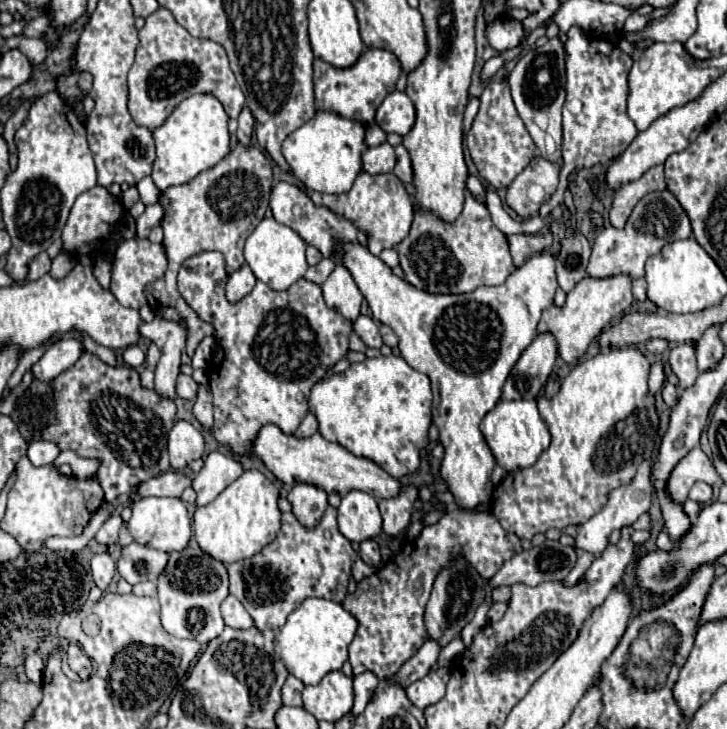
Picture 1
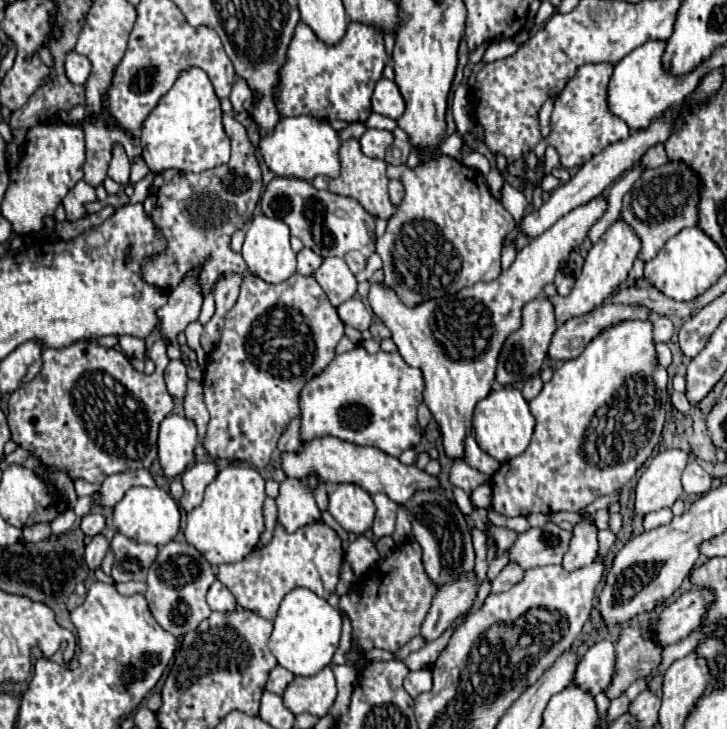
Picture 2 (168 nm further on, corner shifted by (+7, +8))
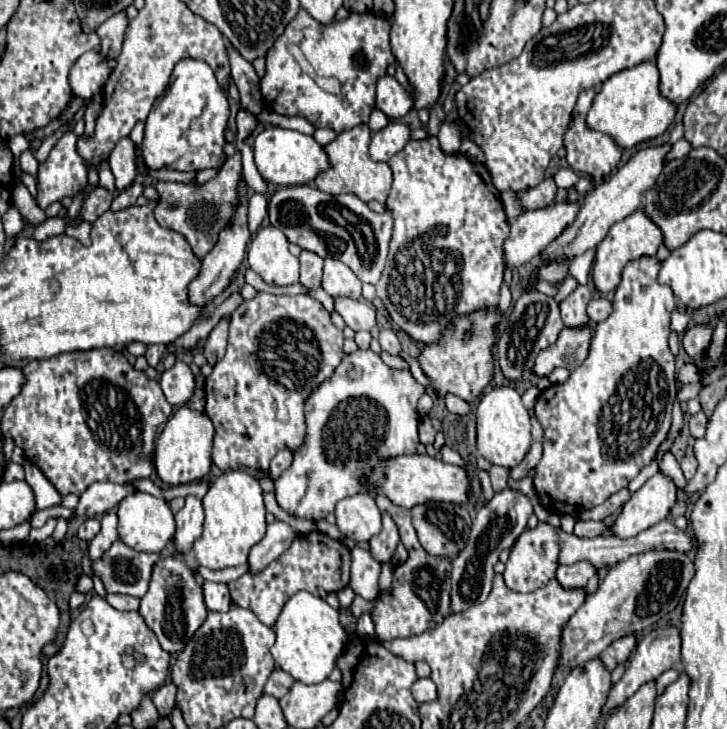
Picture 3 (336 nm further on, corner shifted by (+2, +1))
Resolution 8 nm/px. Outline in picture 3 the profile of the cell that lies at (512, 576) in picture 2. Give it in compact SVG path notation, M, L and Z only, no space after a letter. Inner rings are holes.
M539 522L535 530L527 530L521 534L517 544L511 548L511 556L507 560L503 578L509 590L513 592L533 592L541 586L545 586L557 570L557 554L559 554L559 544L557 544L557 532L545 524Z

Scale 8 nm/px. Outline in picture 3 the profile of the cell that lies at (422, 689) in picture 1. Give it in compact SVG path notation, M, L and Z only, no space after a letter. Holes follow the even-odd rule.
M419 678L413 686L411 686L411 694L413 698L423 704L423 702L431 702L437 698L437 692L435 692L435 684L431 678Z

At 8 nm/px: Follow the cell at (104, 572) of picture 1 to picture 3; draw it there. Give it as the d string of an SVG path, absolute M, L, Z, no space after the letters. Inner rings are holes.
M107 512L101 520L101 532L89 542L89 558L91 562L95 562L97 558L101 558L101 554L105 550L109 550L109 546L119 538L117 534L117 514L115 512Z

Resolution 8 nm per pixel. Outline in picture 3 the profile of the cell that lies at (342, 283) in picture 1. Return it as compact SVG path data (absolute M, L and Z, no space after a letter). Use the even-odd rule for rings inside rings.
M335 258L325 260L321 286L333 298L337 296L345 296L353 300L361 298L361 280L351 272L351 268L347 268L343 262Z

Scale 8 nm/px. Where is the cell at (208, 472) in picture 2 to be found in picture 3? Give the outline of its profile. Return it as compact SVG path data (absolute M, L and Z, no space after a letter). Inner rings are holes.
M187 496L185 506L175 514L175 546L179 552L189 552L193 542L203 532L203 504L197 496Z

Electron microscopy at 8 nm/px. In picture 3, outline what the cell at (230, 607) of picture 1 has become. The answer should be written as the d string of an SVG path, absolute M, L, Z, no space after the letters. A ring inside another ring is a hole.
M203 582L203 594L205 594L205 606L215 612L225 612L231 608L231 596L227 584L215 584L215 582Z

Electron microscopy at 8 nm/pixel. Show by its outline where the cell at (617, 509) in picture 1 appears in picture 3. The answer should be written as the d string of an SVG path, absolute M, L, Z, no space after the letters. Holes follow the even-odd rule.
M575 562L567 568L557 570L557 580L565 588L583 588L589 578L595 574L595 566L591 562Z

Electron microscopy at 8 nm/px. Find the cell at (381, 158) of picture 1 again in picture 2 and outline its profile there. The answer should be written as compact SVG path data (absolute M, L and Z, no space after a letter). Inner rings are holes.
M366 129L366 133L360 137L360 145L364 155L384 159L386 149L392 145L394 135L392 131L380 131L380 129Z

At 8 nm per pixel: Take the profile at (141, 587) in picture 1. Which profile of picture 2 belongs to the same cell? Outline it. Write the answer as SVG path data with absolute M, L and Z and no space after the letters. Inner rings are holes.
M128 581L128 583L118 583L116 585L120 595L134 595L134 593L144 593L144 583L136 583L136 581Z

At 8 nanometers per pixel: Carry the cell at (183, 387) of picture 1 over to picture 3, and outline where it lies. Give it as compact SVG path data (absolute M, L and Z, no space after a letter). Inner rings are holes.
M175 362L175 366L171 370L165 370L161 374L159 382L161 382L167 402L173 406L187 404L189 398L193 396L193 390L195 390L193 372L185 362Z

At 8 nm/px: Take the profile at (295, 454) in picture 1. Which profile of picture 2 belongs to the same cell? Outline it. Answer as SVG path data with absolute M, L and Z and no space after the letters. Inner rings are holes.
M336 437L314 439L302 445L300 451L292 455L282 455L282 469L286 477L296 479L304 479L306 475L314 473L322 483L354 483L370 495L386 493L398 505L404 505L420 489L440 487L438 477L428 475L424 469L418 469L416 465L404 465L396 457L380 451L378 447L360 447L354 443L340 441Z

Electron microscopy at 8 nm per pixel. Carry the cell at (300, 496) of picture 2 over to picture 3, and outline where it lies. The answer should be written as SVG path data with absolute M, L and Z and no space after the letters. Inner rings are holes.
M275 520L273 524L269 524L265 538L259 544L255 544L251 548L251 552L249 552L251 572L259 572L269 562L273 562L275 558L279 558L291 546L291 542L293 542L295 536L297 536L295 530L287 522Z

